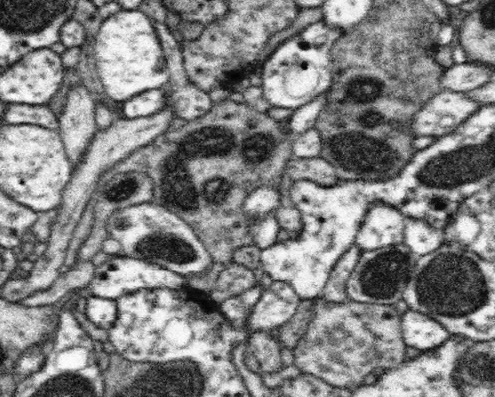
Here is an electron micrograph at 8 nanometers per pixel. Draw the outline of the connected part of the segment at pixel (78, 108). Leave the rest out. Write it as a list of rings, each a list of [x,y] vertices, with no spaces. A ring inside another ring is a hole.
[[[83,83],[69,88],[67,97],[68,101],[58,118],[57,132],[63,137],[66,156],[75,165],[98,131],[96,101]]]

